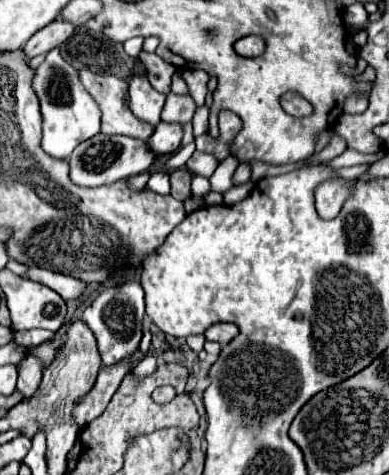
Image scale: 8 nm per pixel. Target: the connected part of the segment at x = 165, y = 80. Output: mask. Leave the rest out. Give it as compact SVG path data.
M141 51L138 59L146 67L147 77L153 88L163 94L169 94L171 92L171 76L175 72L175 66L171 66L156 54L145 51Z

